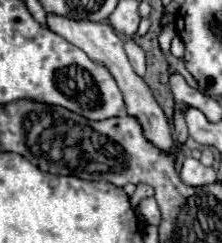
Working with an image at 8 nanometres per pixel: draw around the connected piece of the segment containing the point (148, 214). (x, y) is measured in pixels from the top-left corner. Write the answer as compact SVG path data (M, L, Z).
M154 197L142 199L138 207L140 207L140 213L144 215L144 219L146 219L150 225L158 225L158 223L160 223L160 209L158 209Z

